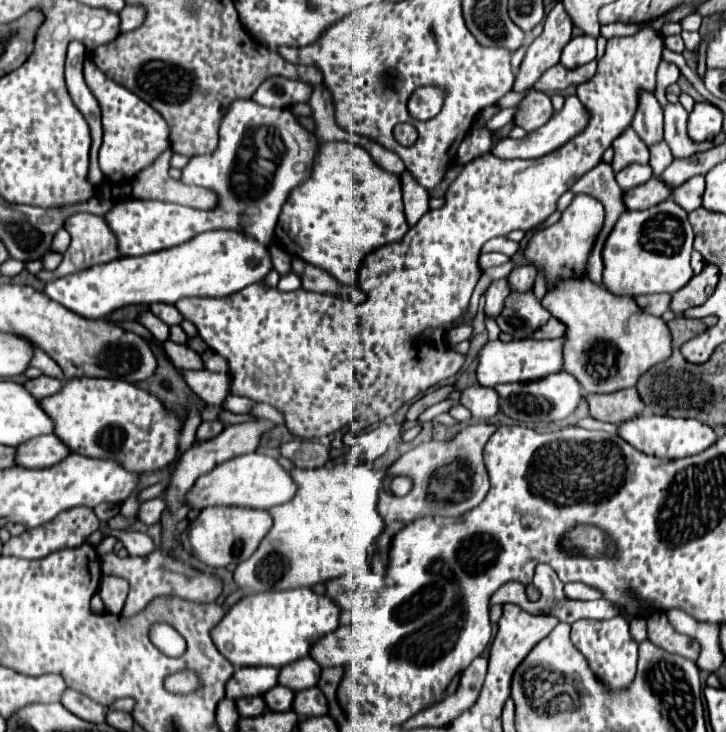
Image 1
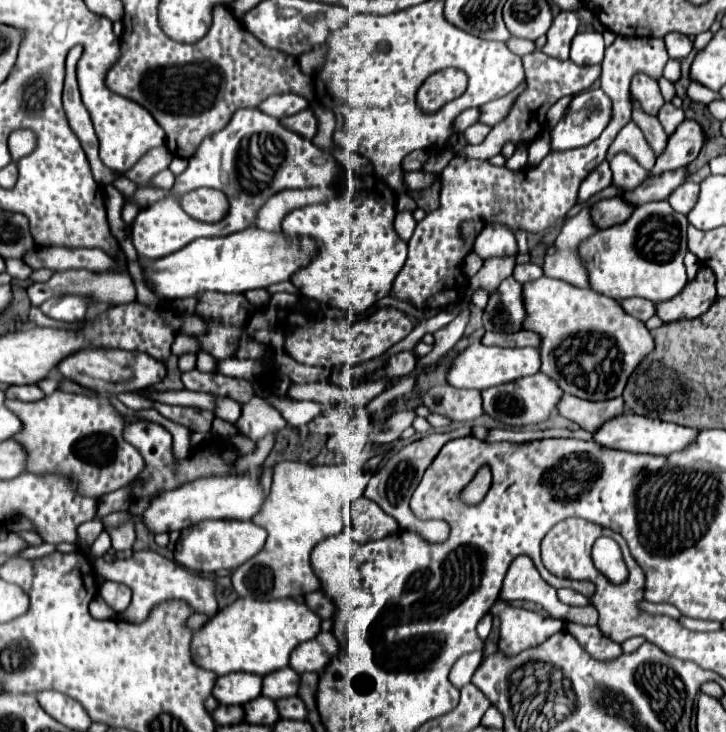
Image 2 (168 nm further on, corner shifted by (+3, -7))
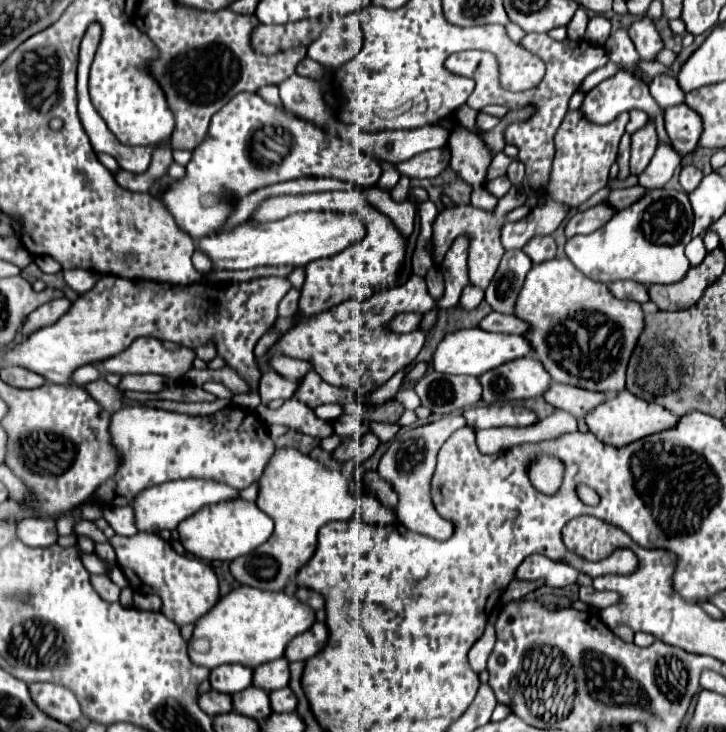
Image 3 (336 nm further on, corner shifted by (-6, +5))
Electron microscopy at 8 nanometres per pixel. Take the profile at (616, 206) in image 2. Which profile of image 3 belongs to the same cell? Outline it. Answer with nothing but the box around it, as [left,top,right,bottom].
[566,202,616,236]

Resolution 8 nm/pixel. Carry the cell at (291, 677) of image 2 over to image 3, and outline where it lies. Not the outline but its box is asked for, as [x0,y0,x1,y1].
[256,658,290,692]

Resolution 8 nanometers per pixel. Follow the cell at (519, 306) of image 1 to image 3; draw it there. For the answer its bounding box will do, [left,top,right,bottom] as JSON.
[484,252,532,314]

